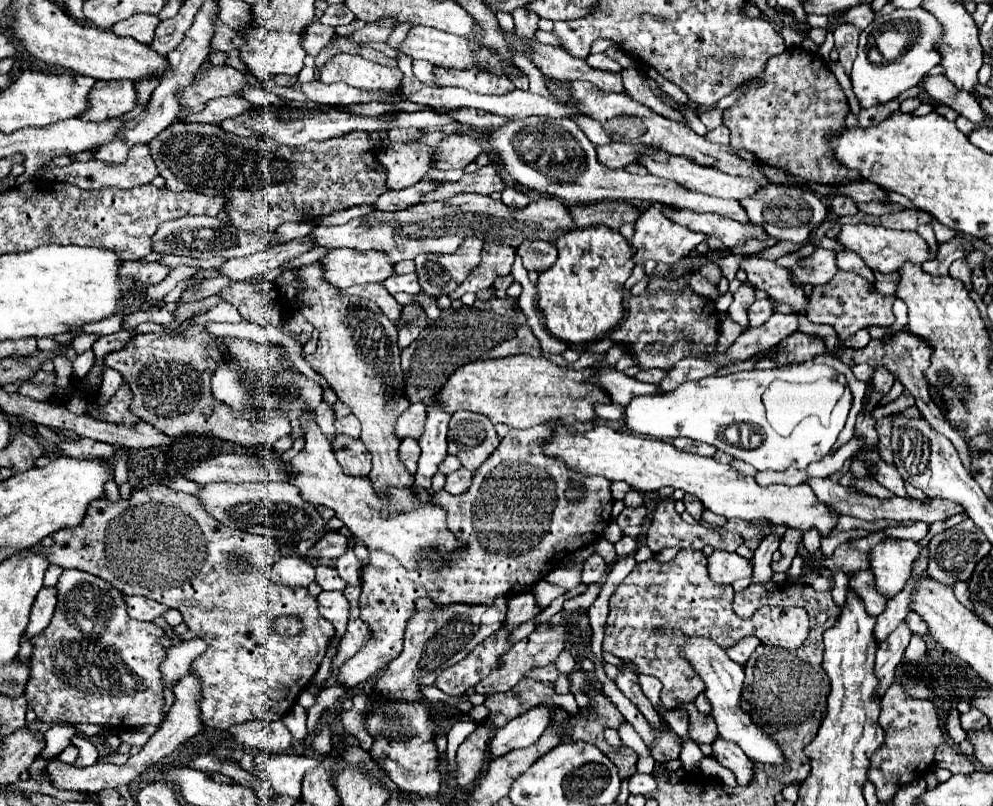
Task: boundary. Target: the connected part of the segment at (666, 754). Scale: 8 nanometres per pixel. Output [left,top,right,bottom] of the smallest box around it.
[650,730,682,762]

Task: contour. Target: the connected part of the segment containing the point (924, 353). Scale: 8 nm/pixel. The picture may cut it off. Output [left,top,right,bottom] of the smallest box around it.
[836,330,960,442]

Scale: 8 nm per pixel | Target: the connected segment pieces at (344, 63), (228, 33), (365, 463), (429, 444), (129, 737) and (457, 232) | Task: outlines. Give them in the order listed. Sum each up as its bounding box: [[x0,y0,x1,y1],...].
[[320,54,402,100],[211,18,237,53],[332,434,372,478],[414,402,450,490],[118,726,158,746],[312,194,572,262]]

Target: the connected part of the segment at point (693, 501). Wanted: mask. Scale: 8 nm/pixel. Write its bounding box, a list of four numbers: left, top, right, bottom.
[682,494,704,520]

